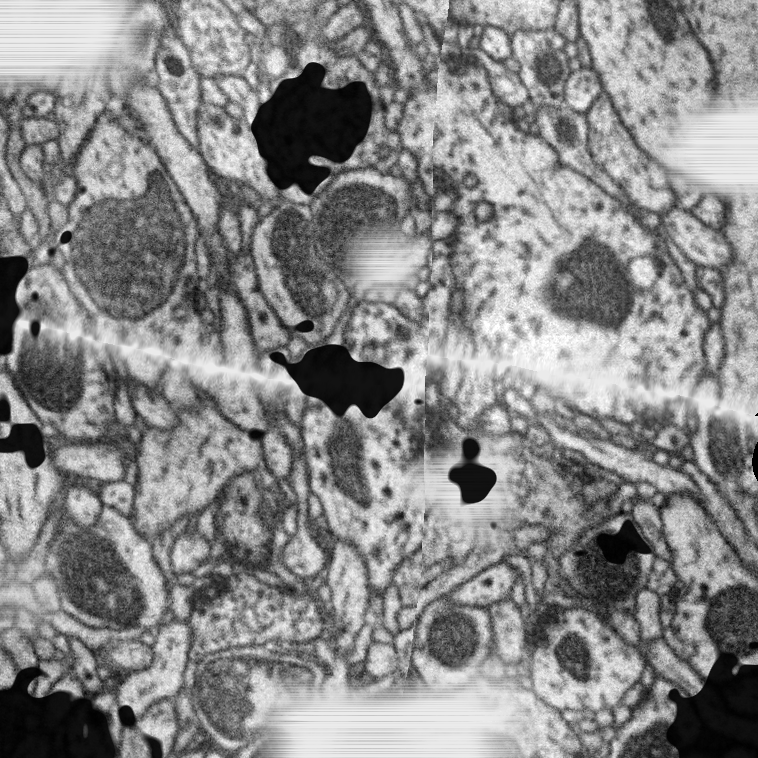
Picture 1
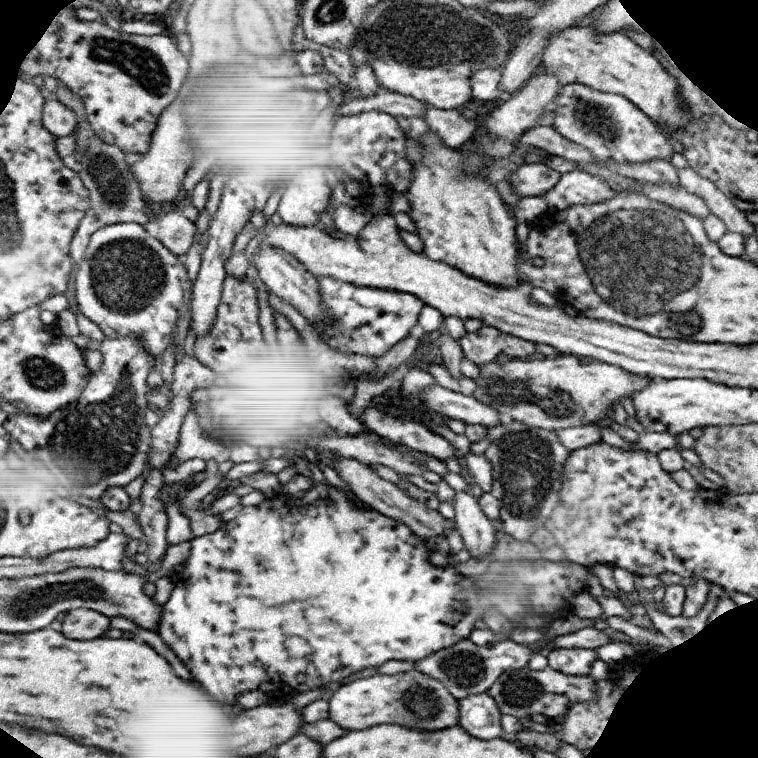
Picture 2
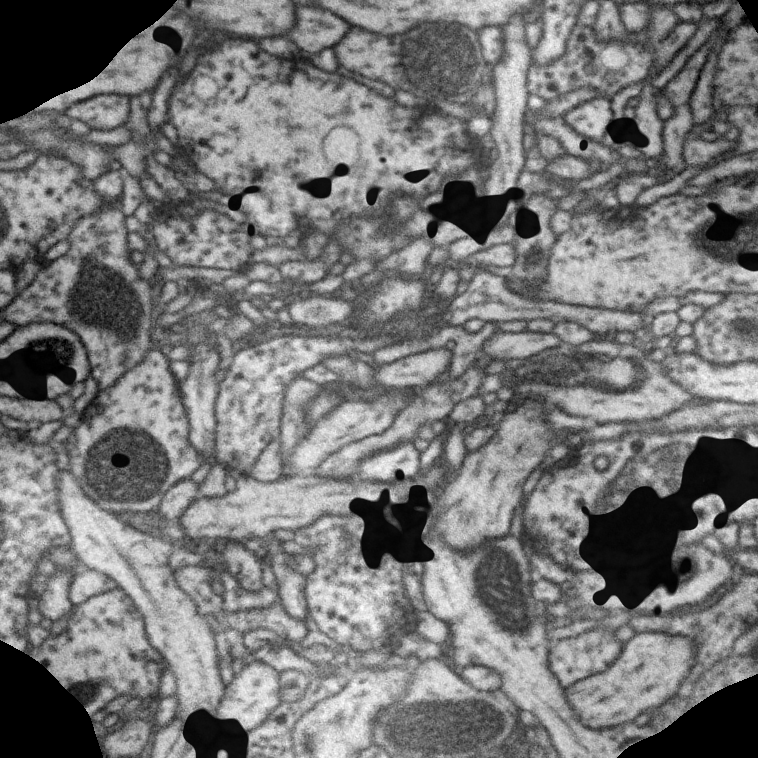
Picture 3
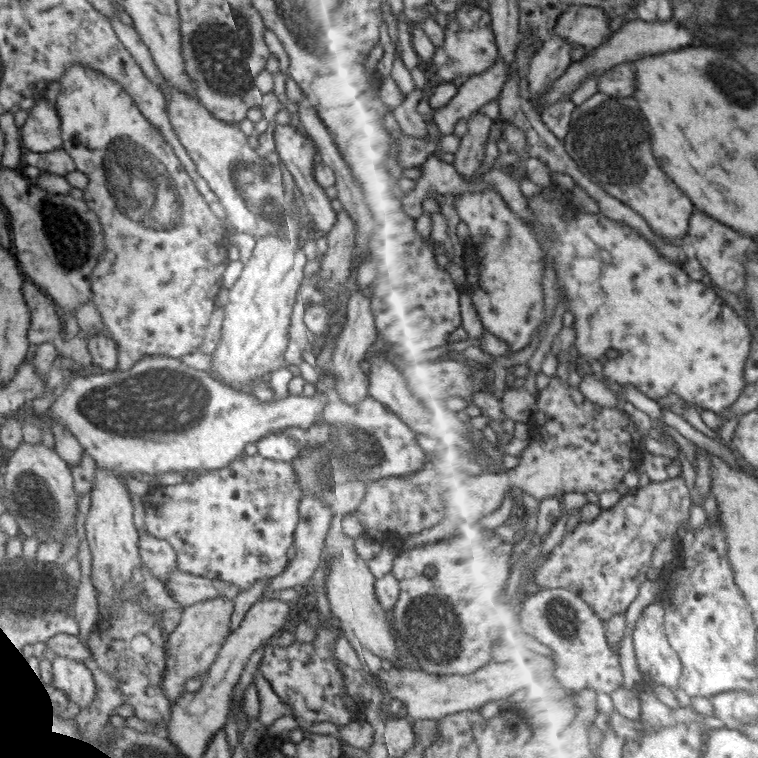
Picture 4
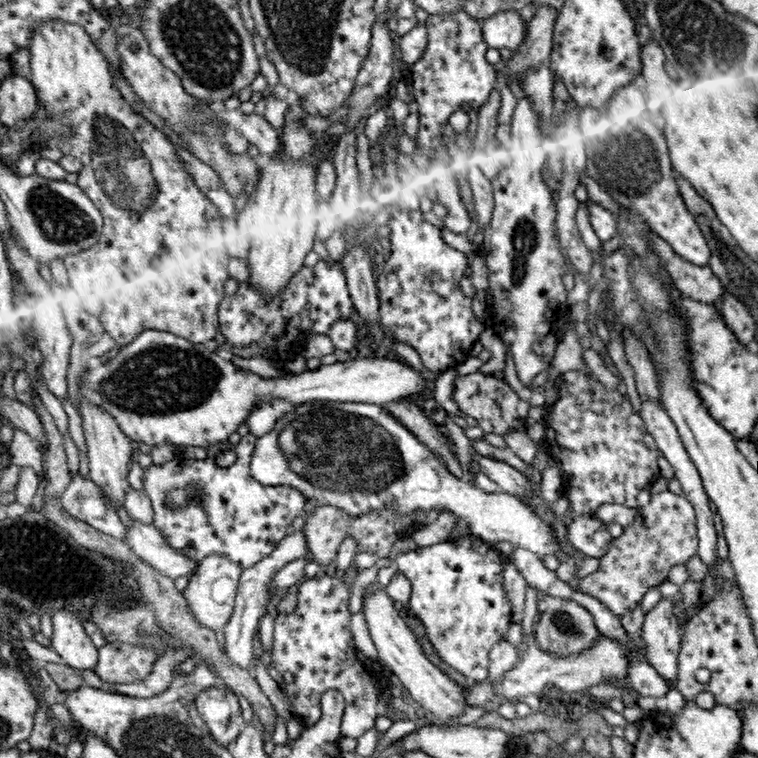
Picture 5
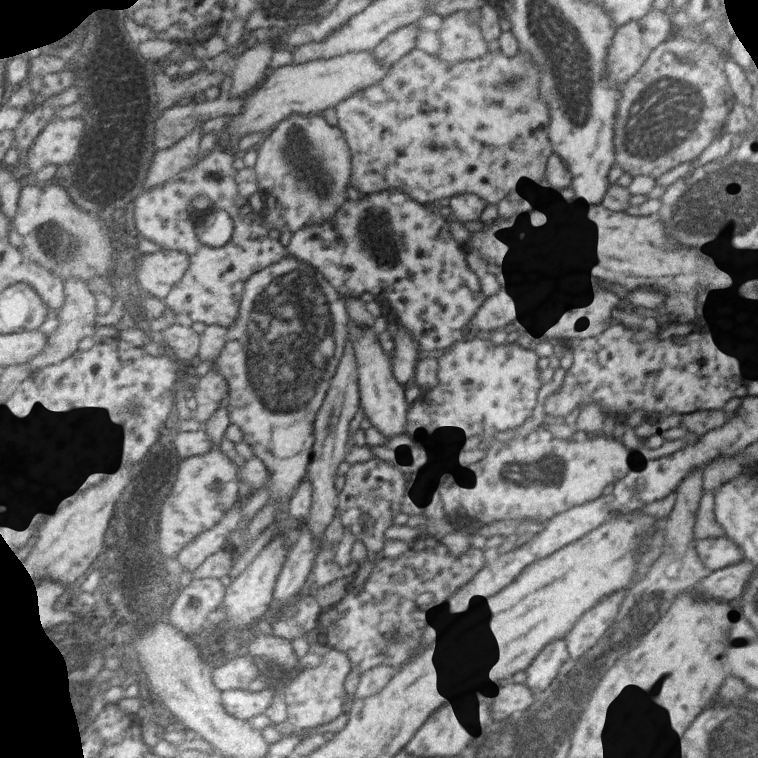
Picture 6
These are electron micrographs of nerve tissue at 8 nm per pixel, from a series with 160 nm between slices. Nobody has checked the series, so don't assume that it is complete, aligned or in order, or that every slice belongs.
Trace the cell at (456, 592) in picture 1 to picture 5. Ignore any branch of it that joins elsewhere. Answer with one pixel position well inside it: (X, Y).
(637, 565)

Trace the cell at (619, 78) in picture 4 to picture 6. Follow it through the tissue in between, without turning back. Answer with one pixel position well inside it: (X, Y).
(720, 554)

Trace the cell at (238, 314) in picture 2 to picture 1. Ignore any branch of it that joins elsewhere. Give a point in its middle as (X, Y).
(449, 534)

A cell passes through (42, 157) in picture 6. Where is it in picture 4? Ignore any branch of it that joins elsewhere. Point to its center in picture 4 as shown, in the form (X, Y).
(74, 678)

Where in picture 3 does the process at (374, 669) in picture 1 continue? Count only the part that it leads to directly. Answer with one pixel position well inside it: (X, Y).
(172, 503)

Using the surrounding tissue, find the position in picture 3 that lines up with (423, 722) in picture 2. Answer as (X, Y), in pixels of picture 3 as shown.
(444, 40)

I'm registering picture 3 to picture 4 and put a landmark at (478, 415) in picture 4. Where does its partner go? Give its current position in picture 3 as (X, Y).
(275, 319)

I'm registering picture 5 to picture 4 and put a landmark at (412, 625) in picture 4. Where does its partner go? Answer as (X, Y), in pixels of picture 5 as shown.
(424, 630)

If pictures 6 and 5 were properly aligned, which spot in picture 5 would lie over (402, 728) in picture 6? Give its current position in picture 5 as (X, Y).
(730, 452)

